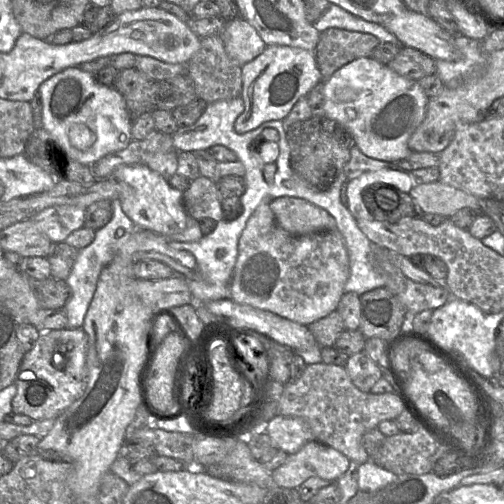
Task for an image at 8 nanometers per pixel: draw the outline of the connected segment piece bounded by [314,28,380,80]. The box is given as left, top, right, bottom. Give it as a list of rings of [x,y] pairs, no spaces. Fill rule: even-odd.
[[[328,28],[320,32],[314,55],[321,80],[328,79],[347,63],[362,57],[370,57],[380,41],[368,33]]]

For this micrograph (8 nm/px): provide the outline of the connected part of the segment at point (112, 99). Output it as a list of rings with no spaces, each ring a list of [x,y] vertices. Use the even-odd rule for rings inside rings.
[[[70,67],[48,78],[38,88],[43,129],[61,150],[59,158],[89,167],[105,156],[125,149],[132,141],[132,120],[124,98],[113,86],[98,83],[94,75]]]

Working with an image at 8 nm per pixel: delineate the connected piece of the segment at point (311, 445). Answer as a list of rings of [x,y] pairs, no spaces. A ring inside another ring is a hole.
[[[312,440],[307,442],[298,452],[290,454],[284,464],[272,472],[272,483],[284,488],[298,488],[310,477],[336,481],[347,471],[349,464],[350,460],[338,450]]]

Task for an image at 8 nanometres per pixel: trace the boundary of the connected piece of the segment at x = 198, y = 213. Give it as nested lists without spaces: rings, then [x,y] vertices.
[[[200,175],[190,181],[189,187],[183,191],[183,205],[187,214],[198,221],[203,218],[216,222],[223,219],[217,183],[207,177]]]

